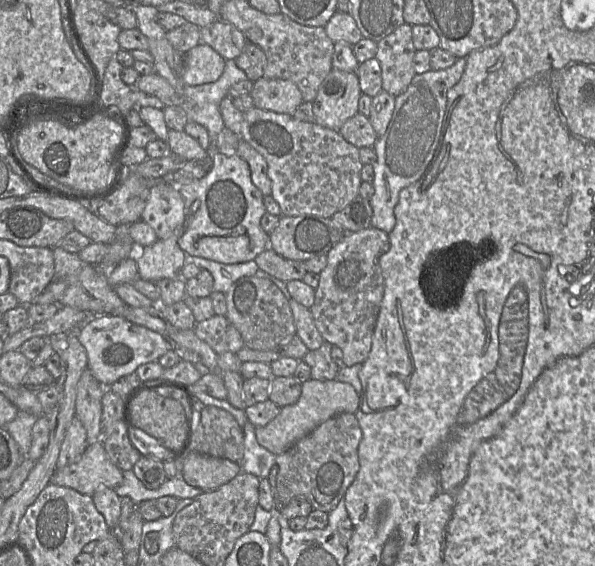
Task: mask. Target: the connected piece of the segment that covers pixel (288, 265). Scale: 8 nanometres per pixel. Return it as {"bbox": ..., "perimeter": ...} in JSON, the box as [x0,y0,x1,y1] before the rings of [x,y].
{"bbox":[254,248,307,282],"perimeter":[[[267,248],[254,260],[260,270],[283,282],[302,280],[307,273],[304,261],[285,259],[272,248]]]}

